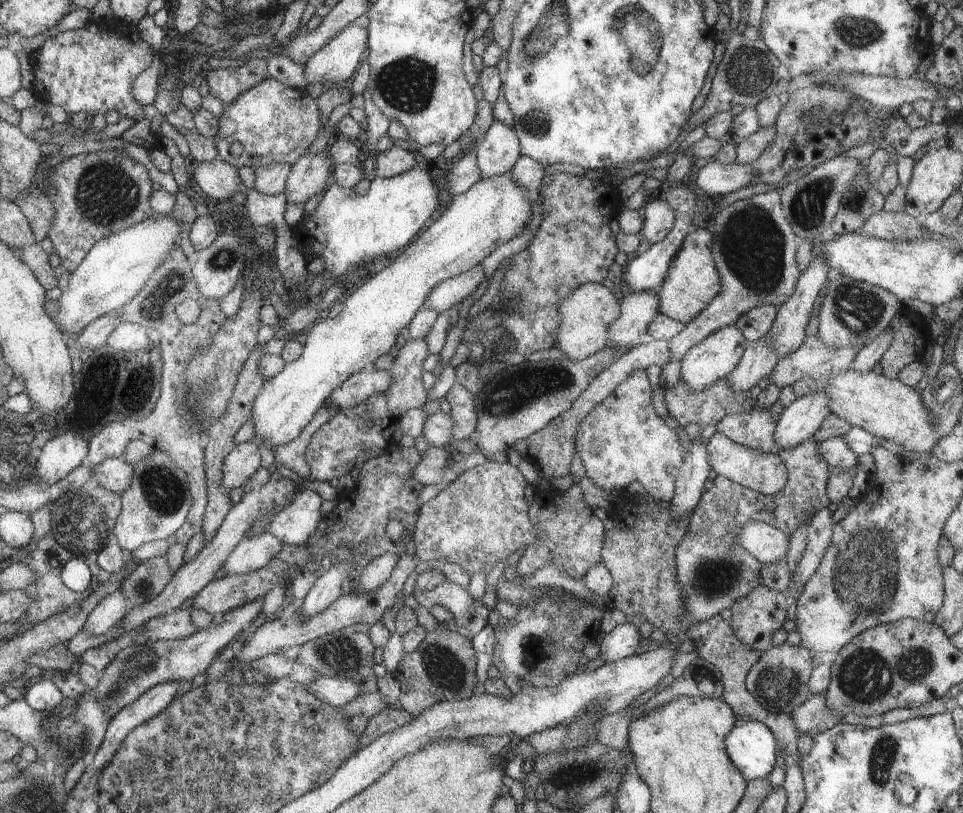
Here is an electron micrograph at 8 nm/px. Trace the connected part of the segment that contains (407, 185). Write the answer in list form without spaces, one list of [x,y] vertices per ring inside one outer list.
[[[414,166],[410,171],[390,178],[375,176],[364,195],[356,194],[353,189],[331,182],[316,211],[291,227],[301,254],[306,259],[310,255],[322,256],[326,271],[334,280],[370,258],[386,258],[386,254],[410,244],[440,208],[438,188],[424,166]]]

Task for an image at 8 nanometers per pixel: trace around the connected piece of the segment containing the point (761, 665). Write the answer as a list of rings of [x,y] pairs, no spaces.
[[[785,642],[778,646],[772,646],[761,653],[761,659],[753,664],[746,677],[746,688],[770,712],[790,715],[812,694],[809,688],[812,668],[814,668],[814,659],[809,649],[802,646],[792,646]]]

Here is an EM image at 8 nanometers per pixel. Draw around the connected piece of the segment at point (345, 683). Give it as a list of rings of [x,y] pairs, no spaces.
[[[319,676],[305,685],[305,687],[315,697],[325,701],[326,704],[334,705],[340,709],[341,706],[348,704],[360,694],[359,685],[353,680]]]

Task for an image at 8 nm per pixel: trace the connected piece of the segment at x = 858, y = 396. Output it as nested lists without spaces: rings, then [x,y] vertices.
[[[852,368],[838,373],[823,383],[829,393],[830,410],[836,416],[847,420],[852,427],[867,430],[881,439],[892,440],[908,452],[932,452],[942,438],[932,422],[932,413],[925,408],[921,392],[898,379],[890,379],[873,371],[858,372]]]

